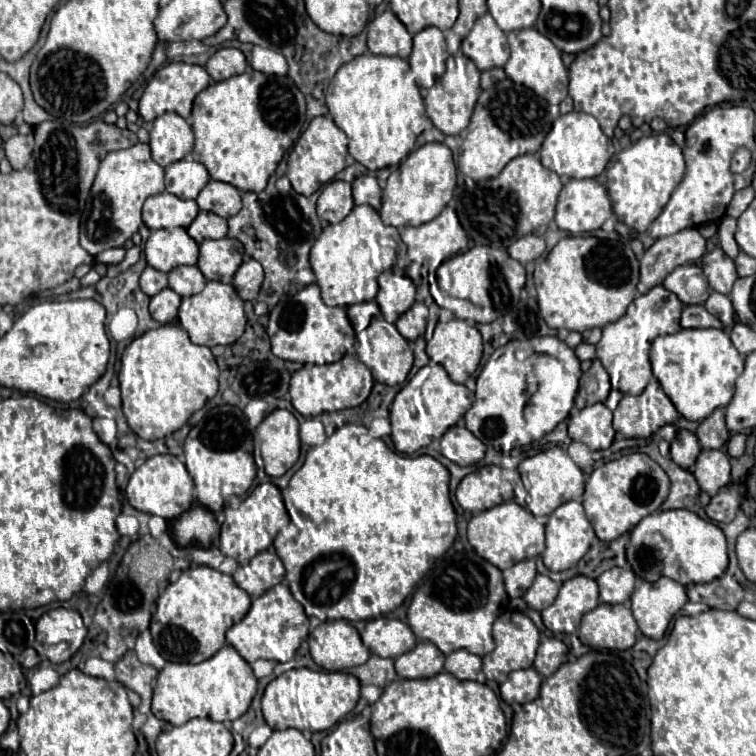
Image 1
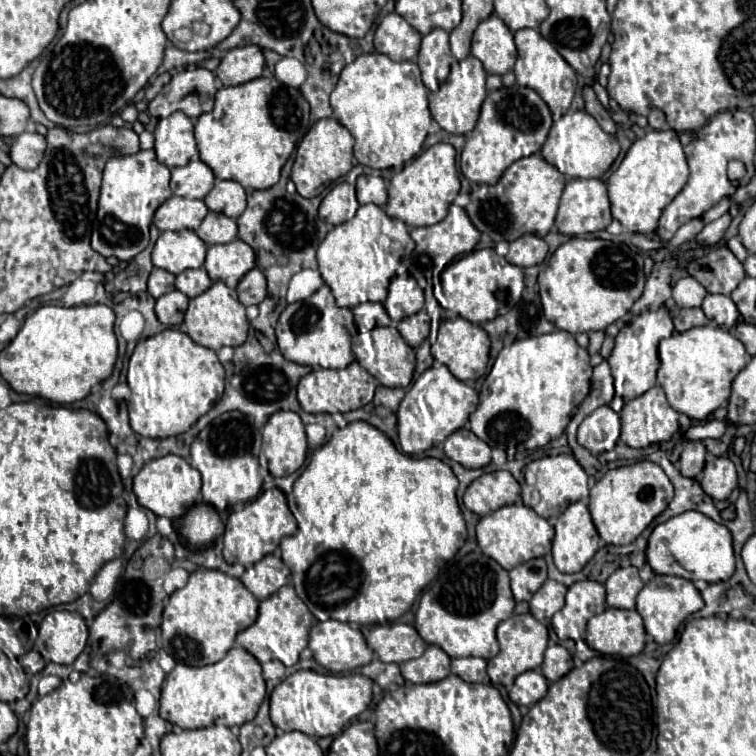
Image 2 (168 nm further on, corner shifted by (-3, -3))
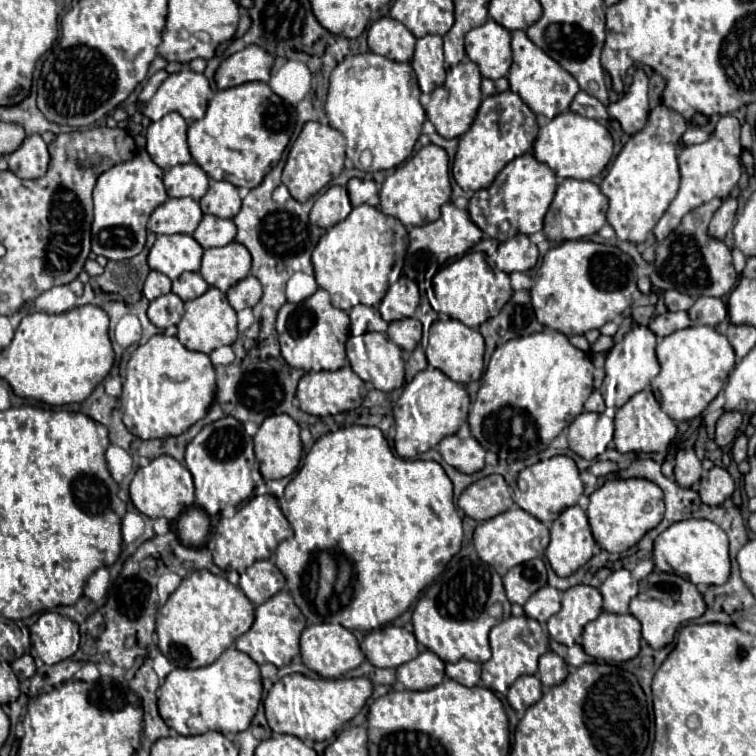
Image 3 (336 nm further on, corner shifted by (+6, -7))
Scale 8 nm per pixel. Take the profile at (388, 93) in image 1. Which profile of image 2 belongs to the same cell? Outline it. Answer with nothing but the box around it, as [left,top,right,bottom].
[331,53,431,169]

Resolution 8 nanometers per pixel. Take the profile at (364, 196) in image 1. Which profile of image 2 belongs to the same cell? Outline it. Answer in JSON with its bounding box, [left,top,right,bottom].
[357,175,387,207]

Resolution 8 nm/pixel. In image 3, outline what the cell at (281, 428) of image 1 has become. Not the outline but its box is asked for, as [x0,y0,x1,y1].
[254,415,300,479]

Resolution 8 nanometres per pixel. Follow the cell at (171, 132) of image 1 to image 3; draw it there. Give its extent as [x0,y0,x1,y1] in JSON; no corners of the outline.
[148,113,192,171]

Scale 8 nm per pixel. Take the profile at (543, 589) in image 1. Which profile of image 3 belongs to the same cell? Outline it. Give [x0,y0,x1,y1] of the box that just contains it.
[524,585,562,623]

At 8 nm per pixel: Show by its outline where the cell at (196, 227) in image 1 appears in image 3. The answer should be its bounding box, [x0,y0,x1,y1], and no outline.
[192,215,236,249]

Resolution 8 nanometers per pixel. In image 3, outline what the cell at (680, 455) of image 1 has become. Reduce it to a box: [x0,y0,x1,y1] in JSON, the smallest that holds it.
[674,449,702,487]

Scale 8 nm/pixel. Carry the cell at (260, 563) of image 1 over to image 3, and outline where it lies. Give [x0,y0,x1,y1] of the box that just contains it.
[240,559,286,605]

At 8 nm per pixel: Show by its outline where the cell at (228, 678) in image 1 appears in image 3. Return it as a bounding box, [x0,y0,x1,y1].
[158,647,262,735]

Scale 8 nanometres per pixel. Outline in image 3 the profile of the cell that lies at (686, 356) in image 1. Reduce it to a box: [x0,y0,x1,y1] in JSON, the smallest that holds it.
[652,325,736,421]

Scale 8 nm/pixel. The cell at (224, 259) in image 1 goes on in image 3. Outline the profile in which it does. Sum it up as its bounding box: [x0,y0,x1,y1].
[200,241,250,293]

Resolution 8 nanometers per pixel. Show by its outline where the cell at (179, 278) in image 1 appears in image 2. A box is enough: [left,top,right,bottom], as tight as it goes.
[175,267,213,297]

